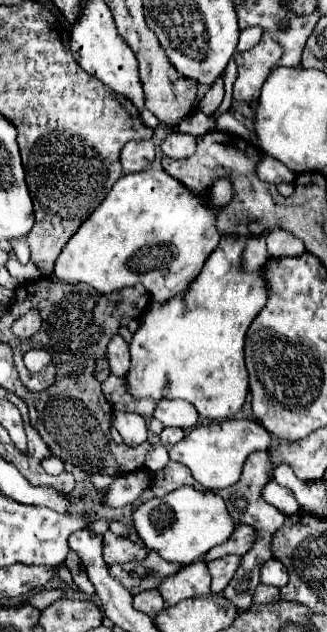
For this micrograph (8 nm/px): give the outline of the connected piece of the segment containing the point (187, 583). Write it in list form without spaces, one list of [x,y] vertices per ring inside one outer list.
[[[202,560],[184,566],[178,574],[166,578],[162,588],[158,588],[168,606],[176,606],[178,602],[194,596],[210,594],[210,572]]]

